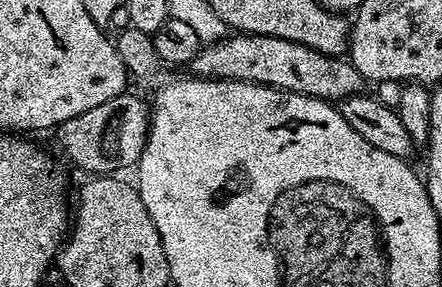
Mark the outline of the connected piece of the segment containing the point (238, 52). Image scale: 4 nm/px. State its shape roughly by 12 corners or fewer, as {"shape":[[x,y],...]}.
{"shape":[[269,34],[205,45],[197,78],[333,104],[366,86],[347,57]]}

